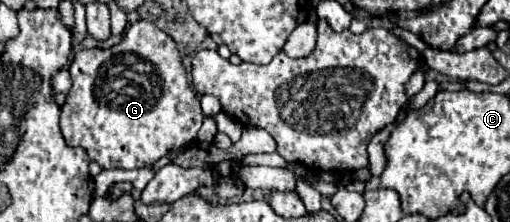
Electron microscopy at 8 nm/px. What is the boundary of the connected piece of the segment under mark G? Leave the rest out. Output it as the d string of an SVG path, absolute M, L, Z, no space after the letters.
M140 19L128 25L128 33L122 35L122 41L108 51L100 47L78 51L68 71L72 89L66 95L60 115L64 141L68 147L86 149L90 161L98 163L102 169L138 169L152 165L174 147L188 145L196 139L202 125L200 101L188 81L176 43L156 25Z

